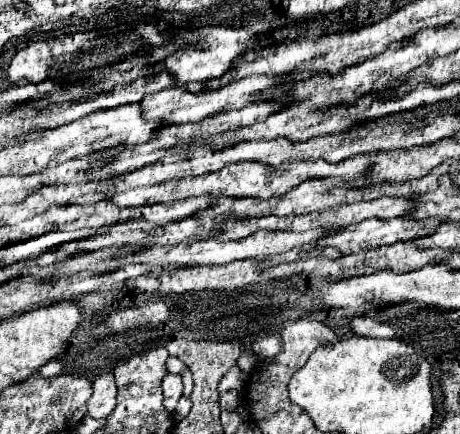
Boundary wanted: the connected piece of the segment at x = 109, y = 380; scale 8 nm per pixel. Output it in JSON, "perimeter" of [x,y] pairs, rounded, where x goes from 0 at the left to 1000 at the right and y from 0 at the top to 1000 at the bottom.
{"perimeter":[[[248,857],[217,862],[200,889],[200,917],[191,922],[196,963],[235,963],[252,935],[252,871]]]}

